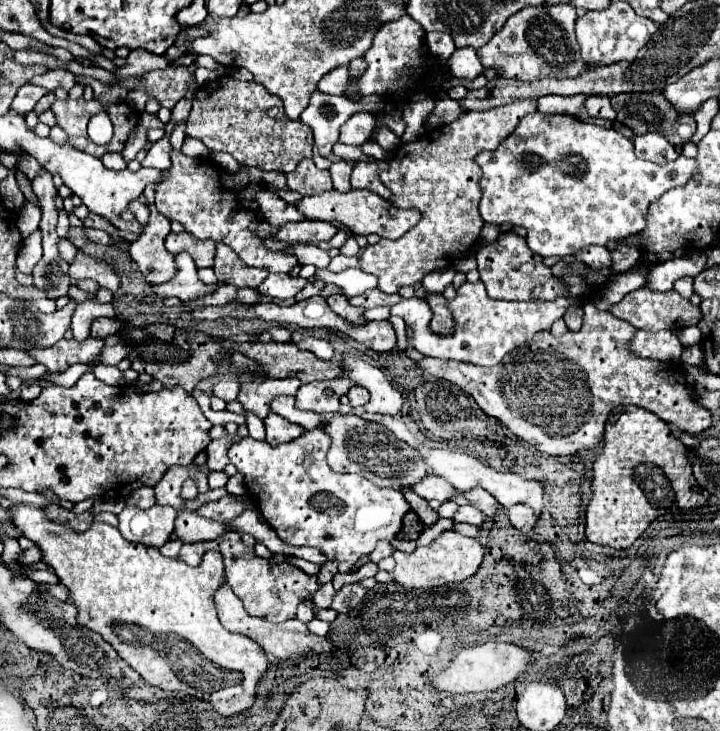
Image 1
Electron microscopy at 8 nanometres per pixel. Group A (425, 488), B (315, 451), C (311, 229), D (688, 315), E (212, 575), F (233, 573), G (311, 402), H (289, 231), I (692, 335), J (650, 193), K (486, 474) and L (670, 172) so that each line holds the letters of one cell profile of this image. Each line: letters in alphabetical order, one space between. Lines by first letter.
A
B
C H
D
E
F
G
I
J L
K

